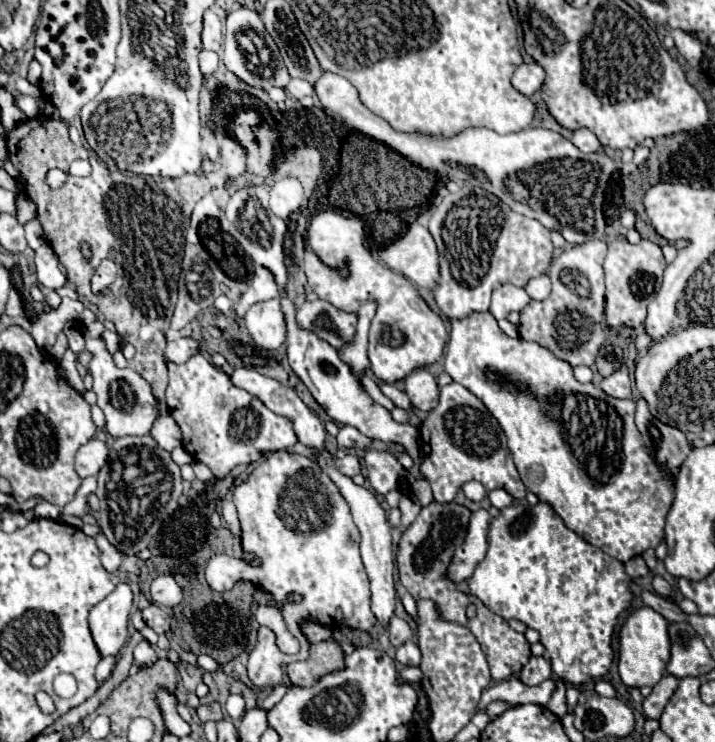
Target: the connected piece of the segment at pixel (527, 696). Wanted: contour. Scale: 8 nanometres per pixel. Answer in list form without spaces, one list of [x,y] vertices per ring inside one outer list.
[[[517,678],[503,680],[503,682],[487,688],[481,694],[481,700],[477,702],[477,710],[485,710],[489,706],[489,702],[495,702],[495,700],[505,700],[511,706],[521,706],[521,704],[545,706],[551,698],[553,688],[555,688],[553,680],[545,680],[539,686],[525,686]]]

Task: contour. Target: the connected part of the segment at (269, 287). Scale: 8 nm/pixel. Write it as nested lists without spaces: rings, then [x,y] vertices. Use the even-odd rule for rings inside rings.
[[[257,266],[253,272],[253,278],[249,280],[249,288],[239,296],[237,300],[237,308],[235,314],[239,318],[245,316],[245,312],[261,300],[269,300],[269,298],[277,298],[279,296],[279,288],[275,286],[275,280],[271,278],[269,270],[263,270],[263,266]]]

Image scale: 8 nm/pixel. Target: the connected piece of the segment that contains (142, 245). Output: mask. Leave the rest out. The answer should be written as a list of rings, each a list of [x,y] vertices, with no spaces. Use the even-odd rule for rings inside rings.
[[[37,116],[37,118],[31,118],[31,120],[23,122],[15,130],[7,132],[5,140],[7,140],[9,160],[19,170],[19,180],[21,180],[23,192],[35,202],[37,220],[43,226],[43,232],[45,232],[45,238],[49,242],[49,246],[57,254],[59,262],[67,268],[69,284],[73,284],[73,288],[75,288],[75,292],[81,300],[87,300],[107,320],[111,320],[115,324],[115,330],[119,332],[121,338],[129,338],[129,342],[137,348],[135,356],[133,356],[135,370],[151,384],[153,394],[159,400],[161,414],[167,414],[169,412],[167,404],[165,404],[167,366],[165,366],[165,358],[163,358],[165,330],[169,328],[169,320],[171,320],[173,308],[175,308],[171,292],[177,292],[177,280],[179,280],[179,272],[181,272],[183,246],[185,246],[185,236],[183,234],[189,228],[189,212],[191,212],[191,208],[181,208],[183,206],[181,204],[183,184],[185,184],[185,180],[189,180],[187,184],[191,184],[191,186],[187,186],[187,188],[191,188],[193,194],[195,194],[195,196],[187,194],[187,200],[197,200],[199,198],[197,196],[199,178],[169,178],[169,180],[155,182],[155,186],[151,186],[143,176],[121,172],[121,170],[111,172],[105,162],[101,162],[97,156],[89,156],[89,152],[83,146],[75,146],[71,142],[69,132],[67,132],[67,124],[63,120],[53,120],[53,118],[47,118],[47,116]],[[77,158],[85,158],[93,166],[93,172],[87,178],[79,178],[79,176],[69,174],[69,166]],[[51,168],[59,168],[59,170],[67,172],[65,184],[57,190],[53,190],[45,182],[45,174]],[[79,242],[87,242],[93,248],[93,260],[91,262],[83,260],[83,256],[77,248]],[[105,258],[111,258],[113,262],[117,262],[121,266],[121,282],[113,284],[107,290],[107,294],[93,294],[91,292],[91,278],[93,278],[93,272],[99,266],[99,262],[105,260]]]

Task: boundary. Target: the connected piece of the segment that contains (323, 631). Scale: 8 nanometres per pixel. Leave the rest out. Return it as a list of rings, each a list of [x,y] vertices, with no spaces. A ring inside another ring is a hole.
[[[313,620],[303,622],[301,630],[303,630],[303,634],[307,636],[309,642],[321,642],[321,640],[329,640],[331,638],[331,630],[327,626],[321,626],[319,622],[313,622]]]

